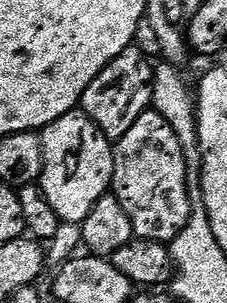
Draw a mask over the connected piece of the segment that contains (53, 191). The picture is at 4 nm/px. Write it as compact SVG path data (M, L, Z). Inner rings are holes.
M80 111L63 115L55 123L45 126L40 134L43 147L43 171L39 182L47 203L66 226L80 226L91 215L91 207L99 203L113 183L114 146L95 127L93 120Z

